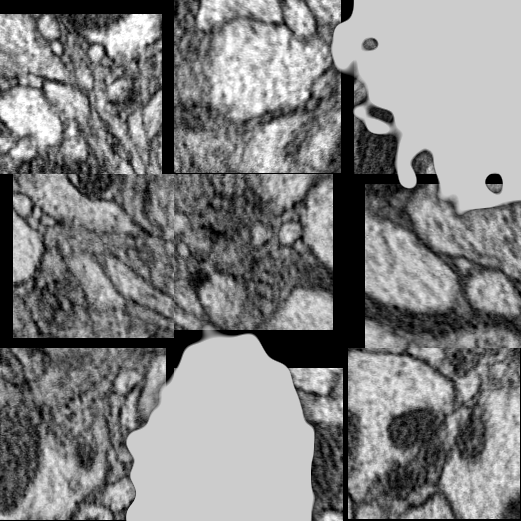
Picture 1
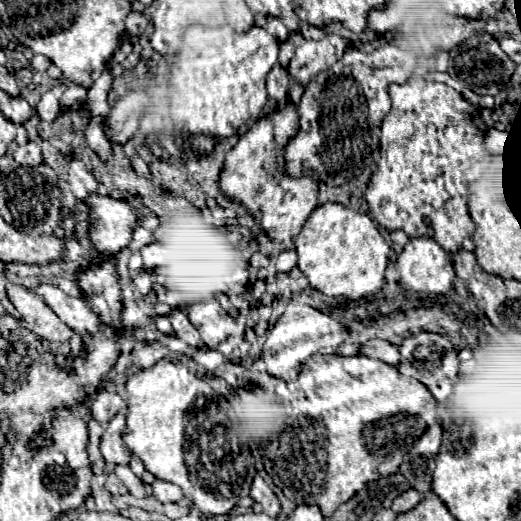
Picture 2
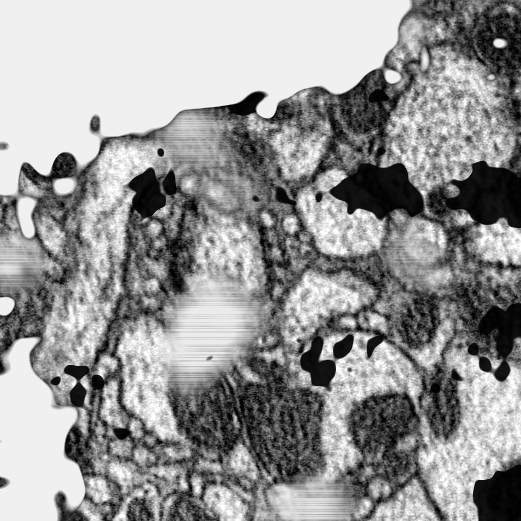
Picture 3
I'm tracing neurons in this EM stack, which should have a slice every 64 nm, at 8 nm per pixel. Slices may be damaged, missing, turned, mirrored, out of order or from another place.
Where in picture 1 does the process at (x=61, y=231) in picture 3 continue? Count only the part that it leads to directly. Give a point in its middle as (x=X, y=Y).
(x=357, y=427)

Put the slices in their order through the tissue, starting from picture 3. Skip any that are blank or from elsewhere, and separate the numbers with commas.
3, 2, 1

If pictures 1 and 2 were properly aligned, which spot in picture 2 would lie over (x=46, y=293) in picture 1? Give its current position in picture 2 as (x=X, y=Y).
(x=0, y=341)

